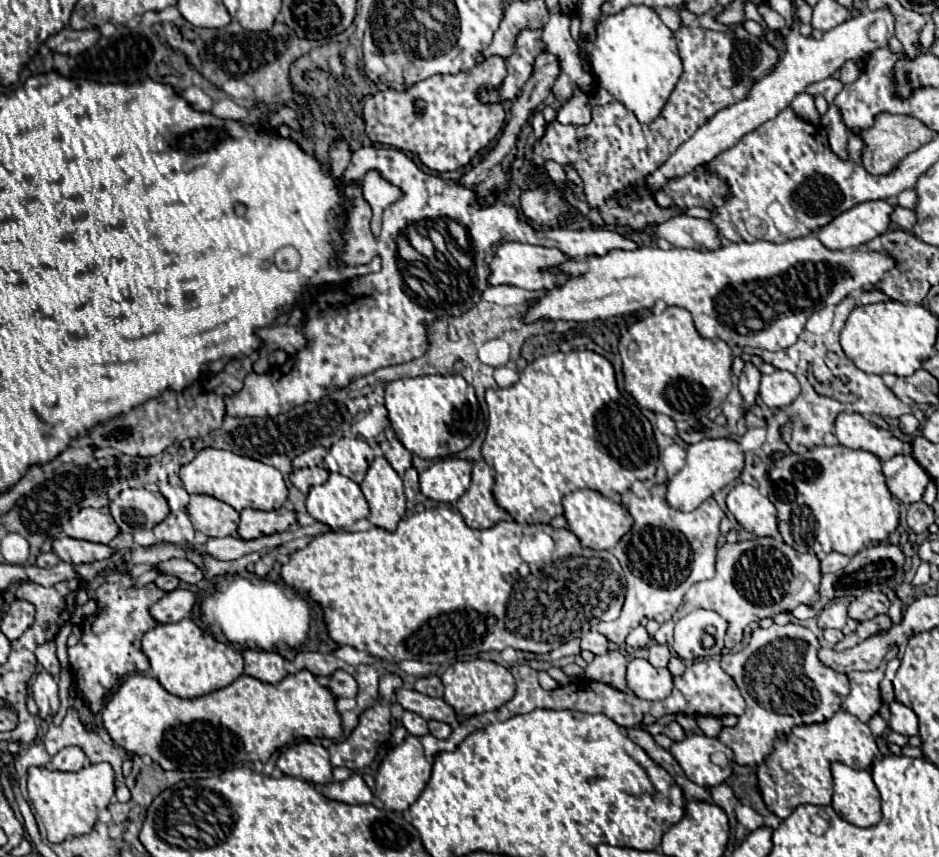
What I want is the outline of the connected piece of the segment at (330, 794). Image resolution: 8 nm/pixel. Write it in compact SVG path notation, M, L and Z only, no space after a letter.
M354 773L352 777L348 777L342 783L328 783L322 791L328 799L334 801L342 801L342 803L372 803L374 795L370 791L370 787L366 787L364 779Z

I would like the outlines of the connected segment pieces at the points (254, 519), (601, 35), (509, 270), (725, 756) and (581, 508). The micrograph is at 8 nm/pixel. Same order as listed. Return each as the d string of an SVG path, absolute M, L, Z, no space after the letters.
M242 509L240 523L236 535L244 541L258 539L264 535L284 533L296 523L296 513L278 509L278 511L258 511L258 509Z
M630 5L600 21L592 45L590 69L598 77L598 83L622 105L634 111L640 123L652 123L682 75L682 61L678 57L674 33L660 21L654 9L646 5Z
M502 243L490 263L490 275L488 275L488 283L490 285L514 285L520 289L528 289L528 291L540 291L540 289L550 289L558 283L566 281L566 275L552 275L546 269L548 267L556 267L560 263L566 261L566 255L558 249L548 249L548 247L538 247L538 245L528 245L528 243Z
M692 733L684 741L674 743L670 753L696 785L714 787L732 775L733 752L717 738Z
M580 489L574 493L568 493L564 497L564 517L568 519L568 529L580 539L584 547L590 549L614 549L614 545L630 531L632 527L632 515L620 505L614 503L612 499L600 495L598 491L592 489Z

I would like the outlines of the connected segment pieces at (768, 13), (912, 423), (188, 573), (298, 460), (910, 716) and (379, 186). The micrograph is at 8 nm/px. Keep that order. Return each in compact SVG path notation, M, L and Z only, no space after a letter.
M768 5L760 7L758 11L762 13L762 17L764 17L764 21L766 21L766 25L769 29L769 32L765 35L765 39L767 43L774 45L774 36L777 31L786 27L786 19L782 19L782 15L780 15L780 13L776 13L774 9L770 9Z
M902 415L902 417L900 417L900 431L902 431L904 435L916 433L918 427L920 427L920 423L918 423L918 419L916 419L914 415Z
M170 559L166 563L158 563L158 569L168 573L168 575L176 575L180 581L186 581L192 585L196 585L204 579L204 569L196 567L188 559Z
M316 445L308 449L308 451L296 456L292 463L294 468L320 466L323 463L326 454L327 450L324 447Z
M894 701L890 705L890 711L892 711L892 717L890 717L890 729L892 731L906 735L906 737L918 735L918 717L912 709Z
M370 171L366 173L364 181L360 183L362 185L362 193L364 193L364 199L370 203L374 215L372 215L372 233L378 235L380 231L380 223L382 223L382 211L394 203L396 199L402 197L402 191L394 185L390 185L388 181L384 181L376 171Z

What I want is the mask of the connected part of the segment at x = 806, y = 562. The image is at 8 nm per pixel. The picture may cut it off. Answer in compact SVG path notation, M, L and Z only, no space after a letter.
M780 535L776 537L756 537L750 541L726 543L718 549L716 555L716 577L710 581L694 583L678 607L676 615L670 621L662 623L656 635L652 637L656 643L670 645L672 643L672 629L678 619L688 615L690 611L702 607L716 611L720 617L728 621L726 631L726 647L732 649L744 637L744 629L750 623L756 623L764 617L774 617L782 611L792 611L798 605L816 603L820 599L820 561L814 553L798 553L784 543Z

